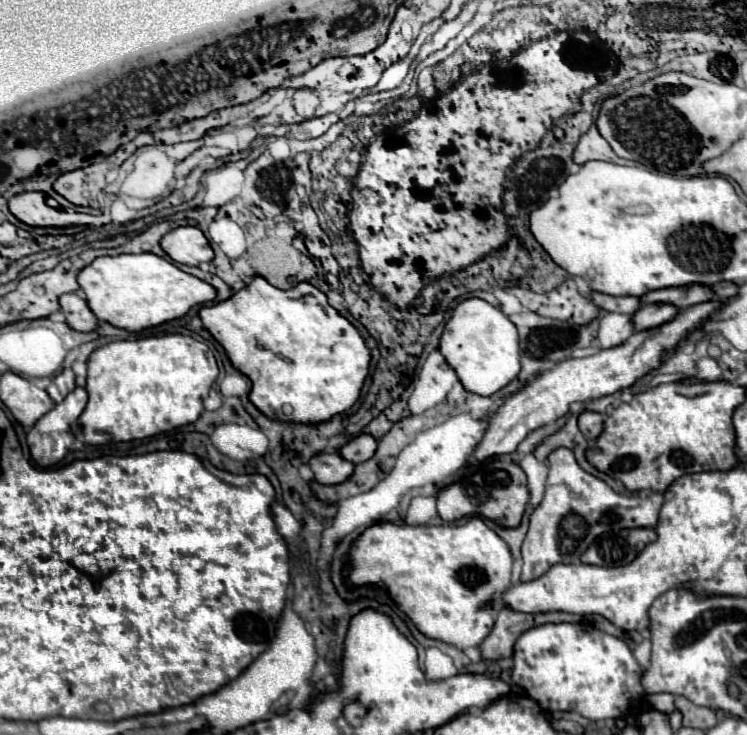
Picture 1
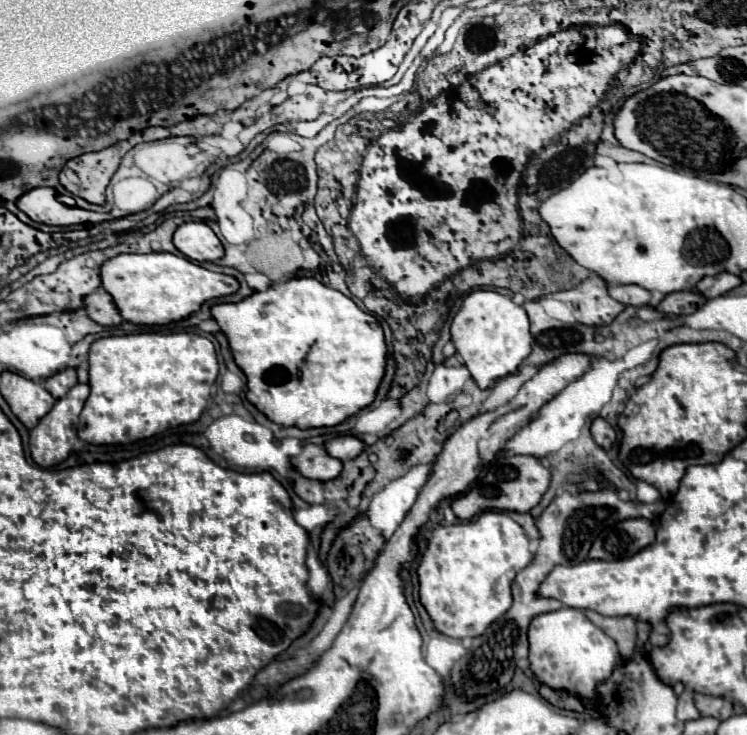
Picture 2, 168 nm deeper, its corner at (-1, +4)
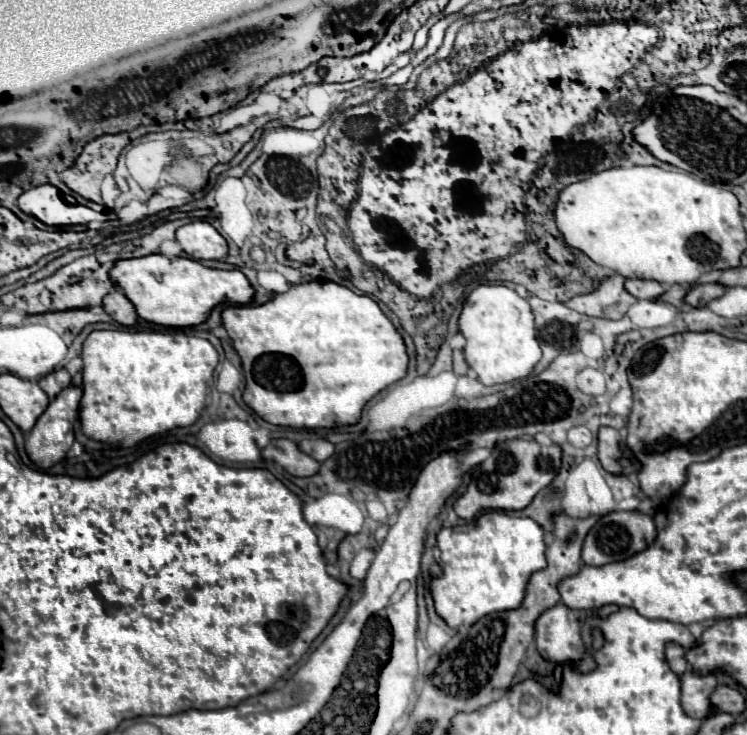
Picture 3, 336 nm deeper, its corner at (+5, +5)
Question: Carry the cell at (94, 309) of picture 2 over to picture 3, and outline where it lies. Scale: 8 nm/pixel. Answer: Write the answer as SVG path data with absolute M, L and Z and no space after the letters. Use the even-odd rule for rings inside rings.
M115 289L113 293L109 293L109 297L105 297L103 301L103 307L109 315L113 315L121 325L125 327L131 327L137 323L137 313L135 313L135 307L133 303L127 299L127 295L123 293L123 289Z

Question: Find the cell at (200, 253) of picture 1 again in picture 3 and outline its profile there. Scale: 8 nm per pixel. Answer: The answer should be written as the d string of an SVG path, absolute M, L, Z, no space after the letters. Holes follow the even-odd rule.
M193 221L183 225L177 231L177 241L181 243L183 251L197 261L225 259L229 251L225 237L207 221Z

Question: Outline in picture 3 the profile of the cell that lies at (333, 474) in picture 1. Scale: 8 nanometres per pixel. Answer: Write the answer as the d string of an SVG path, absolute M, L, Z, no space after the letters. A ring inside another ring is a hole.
M271 439L271 443L261 451L263 459L279 463L285 471L295 477L311 477L319 471L319 463L313 457L301 453L301 449L289 439Z

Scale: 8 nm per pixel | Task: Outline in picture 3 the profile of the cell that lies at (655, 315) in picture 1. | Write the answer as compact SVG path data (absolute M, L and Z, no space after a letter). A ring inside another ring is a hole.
M705 283L705 285L697 285L689 291L689 295L685 297L687 305L691 307L705 307L709 301L721 297L727 291L725 285L721 283Z

